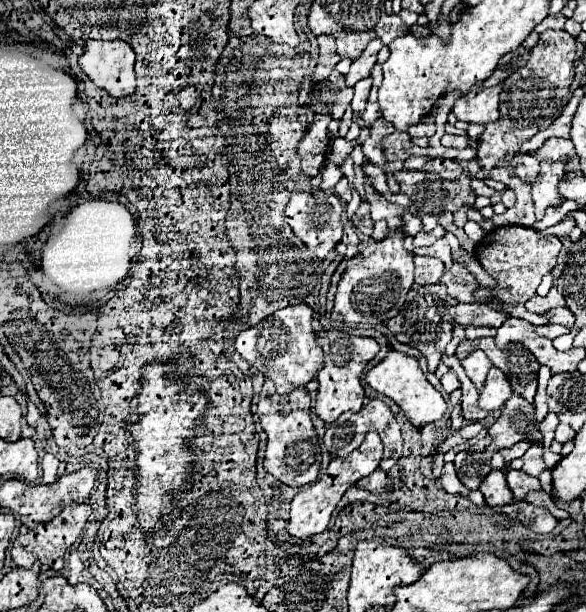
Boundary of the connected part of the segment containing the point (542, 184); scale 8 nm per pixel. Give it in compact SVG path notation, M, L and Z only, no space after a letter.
M540 161L540 173L536 181L532 181L532 199L536 207L536 221L544 217L544 211L548 207L558 207L562 203L562 197L558 193L558 183L568 173L568 165L564 161Z

